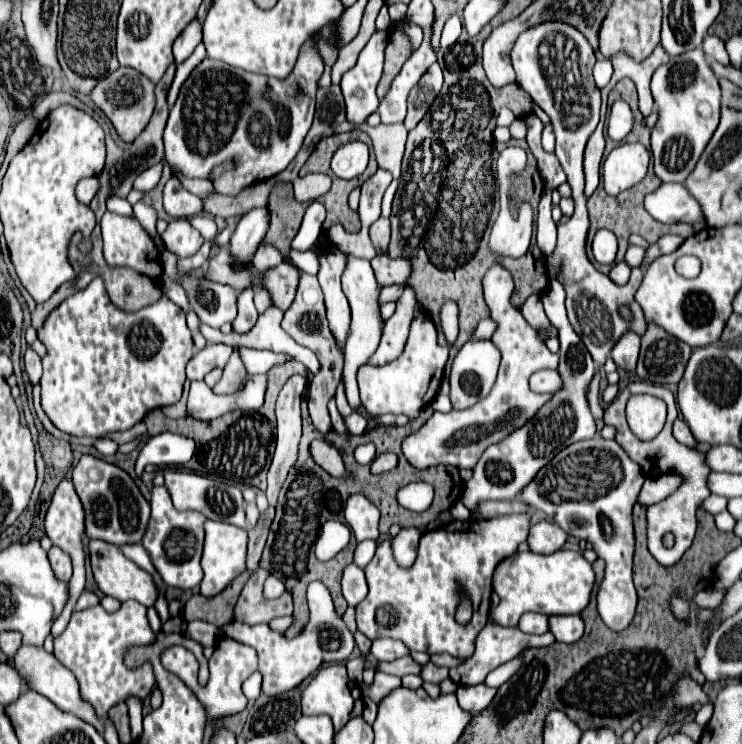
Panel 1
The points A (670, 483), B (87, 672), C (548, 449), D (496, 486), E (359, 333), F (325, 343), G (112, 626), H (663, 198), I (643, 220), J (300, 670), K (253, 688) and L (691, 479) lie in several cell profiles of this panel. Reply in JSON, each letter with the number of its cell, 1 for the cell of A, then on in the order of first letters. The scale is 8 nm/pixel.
{"A":1,"B":2,"C":3,"D":3,"E":4,"F":5,"G":2,"H":6,"I":7,"J":8,"K":9,"L":10}

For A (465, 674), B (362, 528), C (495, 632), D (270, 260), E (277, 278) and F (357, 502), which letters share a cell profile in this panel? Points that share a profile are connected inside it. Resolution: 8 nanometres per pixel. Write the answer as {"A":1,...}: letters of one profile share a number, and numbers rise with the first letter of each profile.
{"A":1,"B":2,"C":1,"D":3,"E":4,"F":2}

